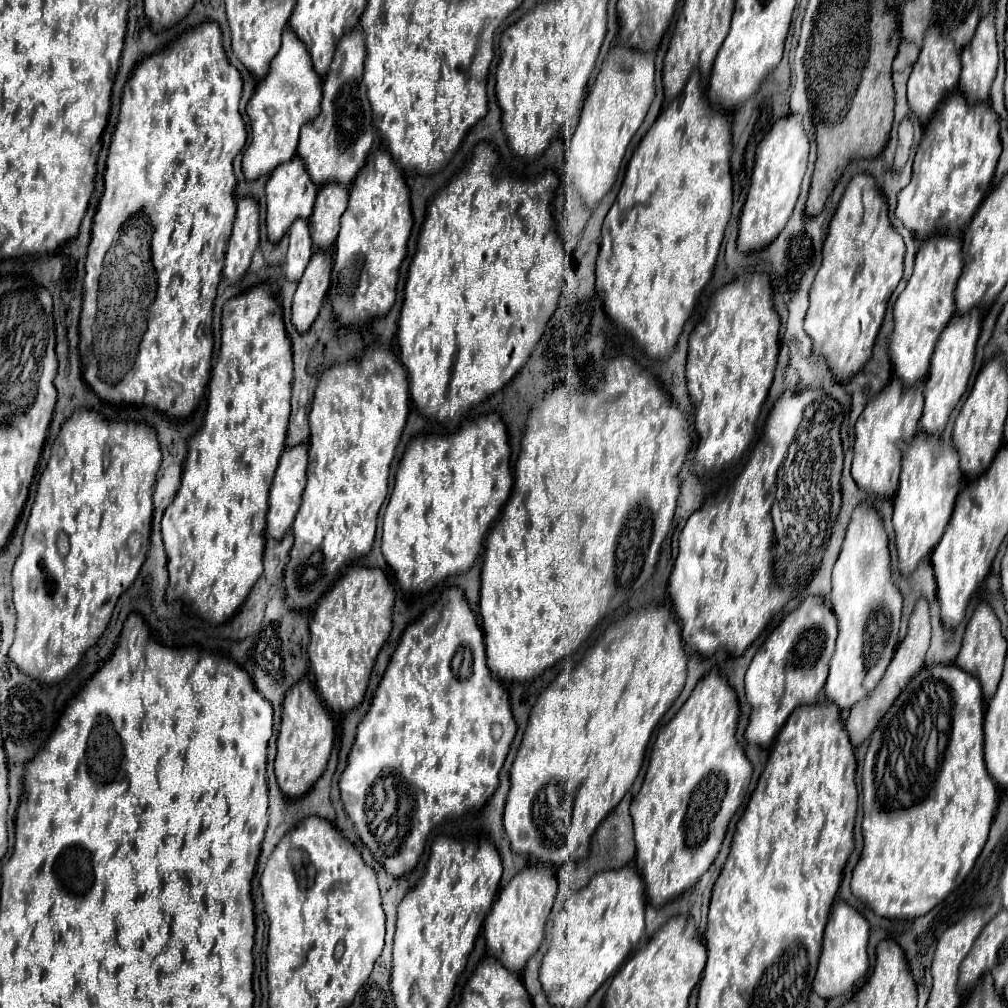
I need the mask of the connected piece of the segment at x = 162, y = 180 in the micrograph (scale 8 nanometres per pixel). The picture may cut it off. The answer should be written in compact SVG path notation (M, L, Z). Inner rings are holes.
M203 23L197 29L181 35L159 53L145 57L131 73L123 97L121 97L121 113L119 123L113 133L113 141L109 147L107 169L105 169L105 191L99 201L91 243L87 251L85 263L85 281L83 281L83 311L79 323L79 351L83 363L83 379L87 385L107 403L137 403L137 405L151 405L157 411L165 413L169 419L185 419L193 413L199 405L201 397L205 395L209 377L211 377L211 355L213 355L213 333L211 333L211 319L213 319L213 301L217 295L217 287L221 281L221 269L225 261L227 241L231 237L231 227L235 223L235 173L233 173L233 159L241 151L247 139L245 121L239 113L239 99L241 99L241 75L229 63L223 45L221 45L221 29L217 23Z

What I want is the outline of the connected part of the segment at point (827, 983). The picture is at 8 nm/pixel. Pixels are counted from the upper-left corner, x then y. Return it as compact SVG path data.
M845 901L833 905L829 923L825 927L823 937L823 951L819 959L819 969L813 981L813 991L823 997L831 999L851 991L859 979L863 979L869 971L869 955L867 955L867 941L869 941L869 923L867 919Z

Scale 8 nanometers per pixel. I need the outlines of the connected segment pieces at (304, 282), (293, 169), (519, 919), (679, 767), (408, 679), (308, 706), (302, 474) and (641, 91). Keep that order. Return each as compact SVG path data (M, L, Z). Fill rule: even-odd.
M315 251L293 295L291 321L299 333L305 333L313 325L329 289L331 269L333 269L331 253Z
M293 157L287 163L281 163L269 177L267 181L267 235L271 243L279 243L283 235L289 231L293 221L297 217L309 219L313 213L313 203L317 195L317 185L309 179L309 173L299 157Z
M527 867L517 873L505 889L499 891L497 901L493 903L485 919L485 939L491 953L513 973L521 973L529 957L541 947L545 937L545 923L551 913L553 901L557 895L557 881L553 871L547 867Z
M713 669L697 683L691 697L677 711L677 715L657 733L643 787L631 803L637 843L635 865L645 881L645 893L655 907L661 907L667 901L679 897L685 889L691 889L701 879L721 849L731 817L743 803L751 783L753 767L745 757L743 747L737 743L737 721L737 695L729 687L727 679L717 669Z
M451 587L441 595L441 601L435 607L405 629L373 695L371 709L359 723L347 767L339 779L345 811L365 847L369 847L393 877L403 877L413 871L425 851L427 833L431 833L435 825L452 817L461 817L469 809L479 811L495 793L499 771L513 737L515 721L511 715L509 693L495 681L487 667L483 631L479 629L469 603L461 589Z
M301 679L283 701L283 719L277 739L277 759L275 759L275 775L279 789L287 797L301 797L305 795L315 781L327 769L327 759L333 749L335 729L327 707L323 705L317 689L311 685L309 679Z
M301 443L297 447L287 447L279 459L279 467L269 491L269 513L267 513L267 535L273 539L283 539L283 535L291 529L297 509L301 505L301 495L307 483L307 463L309 463L309 445Z
M615 45L609 51L597 75L597 81L585 99L577 131L569 143L565 175L571 187L577 189L587 209L595 209L597 203L611 191L621 169L627 145L635 131L641 127L647 109L655 97L653 59L653 53L627 51L625 47Z

